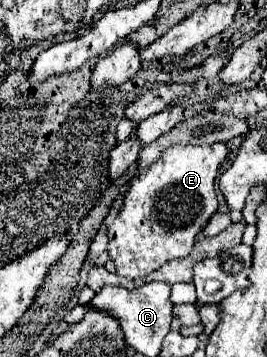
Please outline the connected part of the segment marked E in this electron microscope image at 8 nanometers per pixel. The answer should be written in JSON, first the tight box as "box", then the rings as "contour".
{"box":[106,143,226,277],"contour":[[[226,143],[168,145],[146,171],[134,177],[106,231],[108,253],[120,277],[146,277],[166,261],[186,257],[192,251],[194,237],[218,209],[214,179],[226,155]]]}

